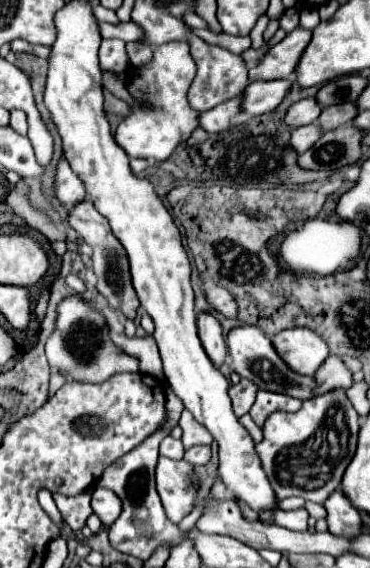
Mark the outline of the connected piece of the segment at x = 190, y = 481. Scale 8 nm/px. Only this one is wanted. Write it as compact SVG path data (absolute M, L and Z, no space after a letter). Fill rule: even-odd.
M166 456L158 458L156 490L172 522L180 522L194 508L200 482L192 476L192 470L194 466L186 460L170 460Z

